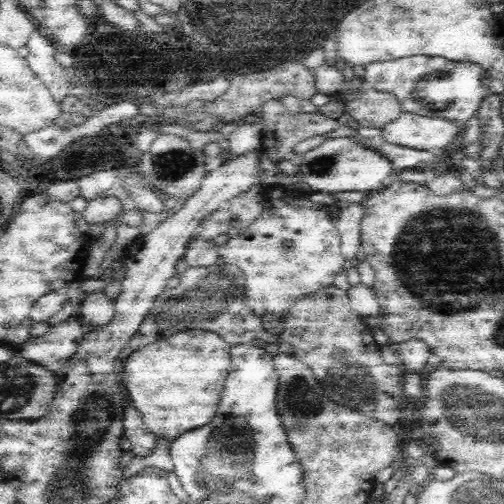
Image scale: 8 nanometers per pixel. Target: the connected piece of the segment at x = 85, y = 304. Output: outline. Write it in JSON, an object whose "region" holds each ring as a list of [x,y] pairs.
{"region":[[[104,291],[87,293],[78,300],[79,321],[92,326],[92,330],[107,325],[114,316],[114,301]]]}

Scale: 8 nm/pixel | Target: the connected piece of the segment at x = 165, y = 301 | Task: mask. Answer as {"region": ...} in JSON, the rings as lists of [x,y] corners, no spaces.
{"region":[[[217,263],[206,268],[188,267],[175,288],[165,289],[157,296],[150,312],[129,340],[130,348],[135,351],[181,330],[202,328],[219,334],[231,347],[250,344],[253,340],[279,341],[279,335],[266,330],[262,319],[248,309],[244,299],[244,273],[240,267]]]}

